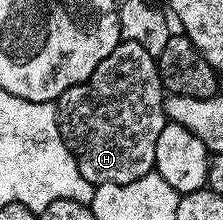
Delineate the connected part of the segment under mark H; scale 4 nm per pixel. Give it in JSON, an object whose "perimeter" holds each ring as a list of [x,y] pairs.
{"perimeter":[[[129,40],[119,42],[85,82],[73,85],[60,95],[55,103],[60,134],[88,183],[94,187],[107,183],[125,185],[154,171],[155,147],[167,121],[164,99],[165,89],[156,57],[149,54],[145,46]]]}

